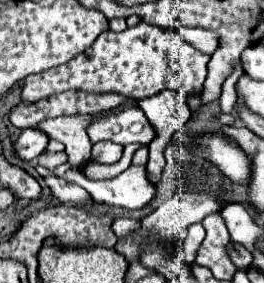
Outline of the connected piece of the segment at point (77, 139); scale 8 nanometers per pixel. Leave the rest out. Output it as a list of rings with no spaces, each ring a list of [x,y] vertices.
[[[62,115],[54,119],[46,119],[38,123],[34,129],[46,133],[50,139],[62,141],[68,149],[68,163],[70,165],[80,165],[82,161],[90,159],[88,151],[88,135],[84,131],[84,123],[88,123],[92,115]]]

